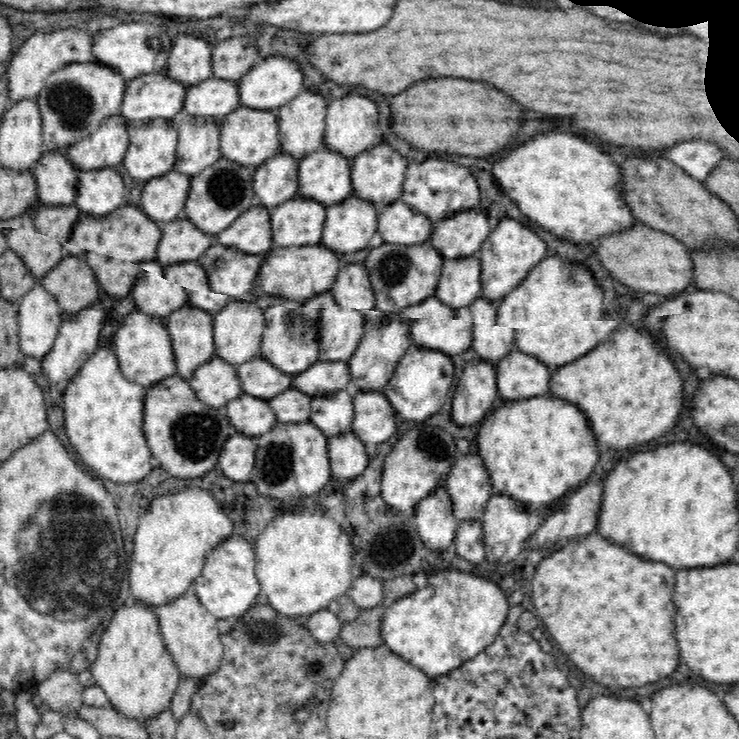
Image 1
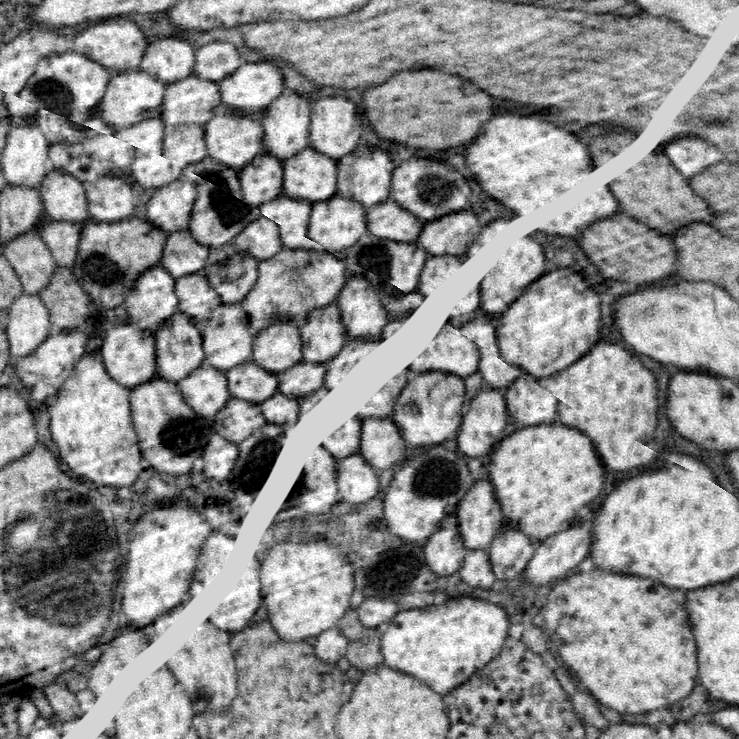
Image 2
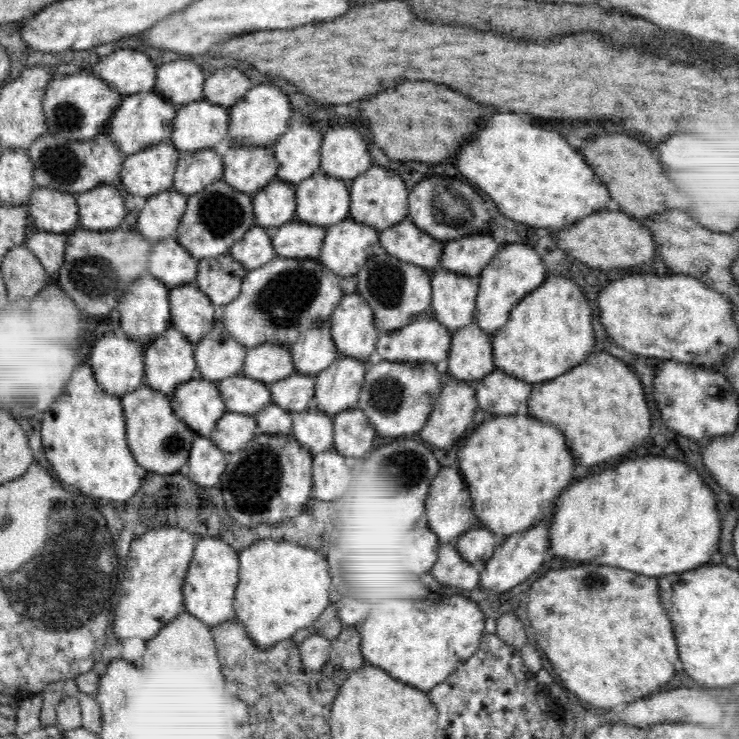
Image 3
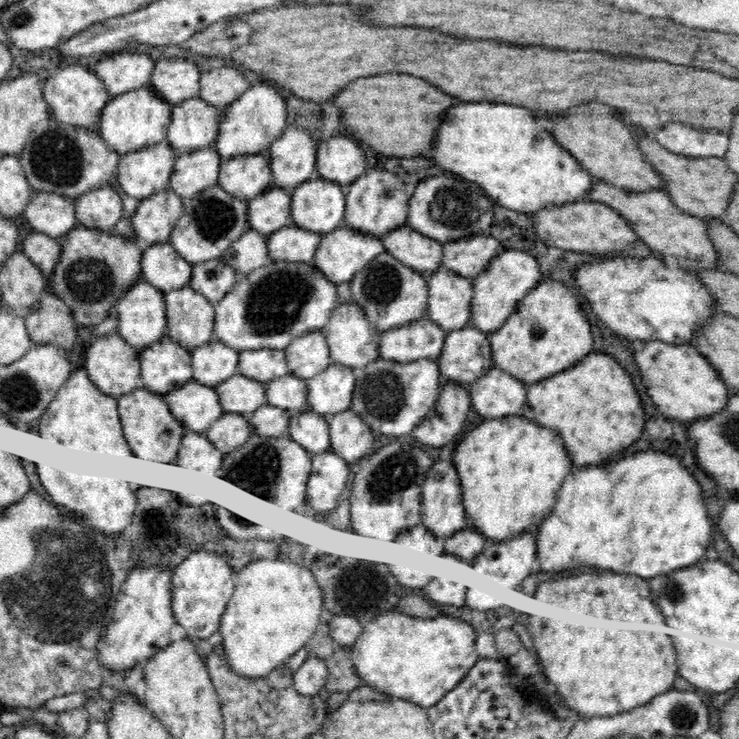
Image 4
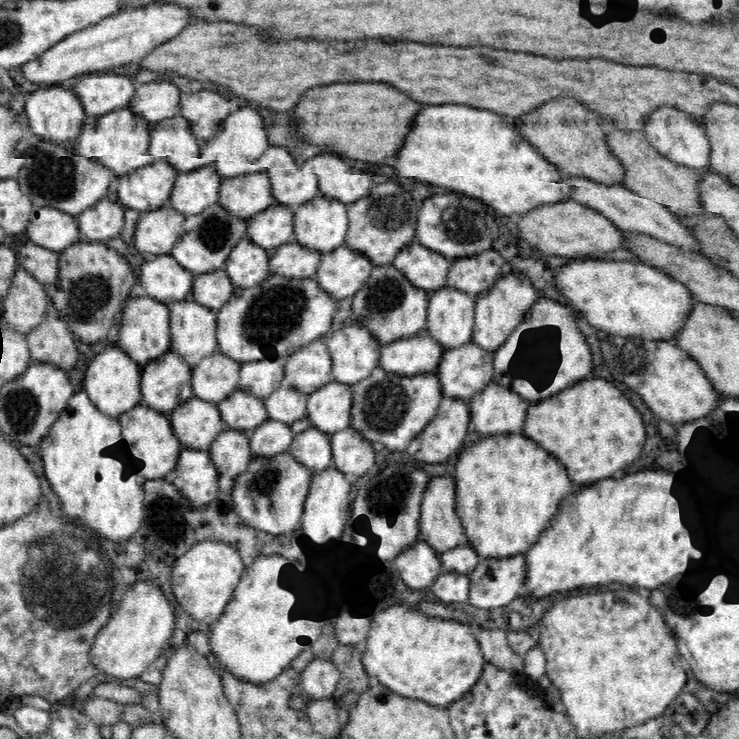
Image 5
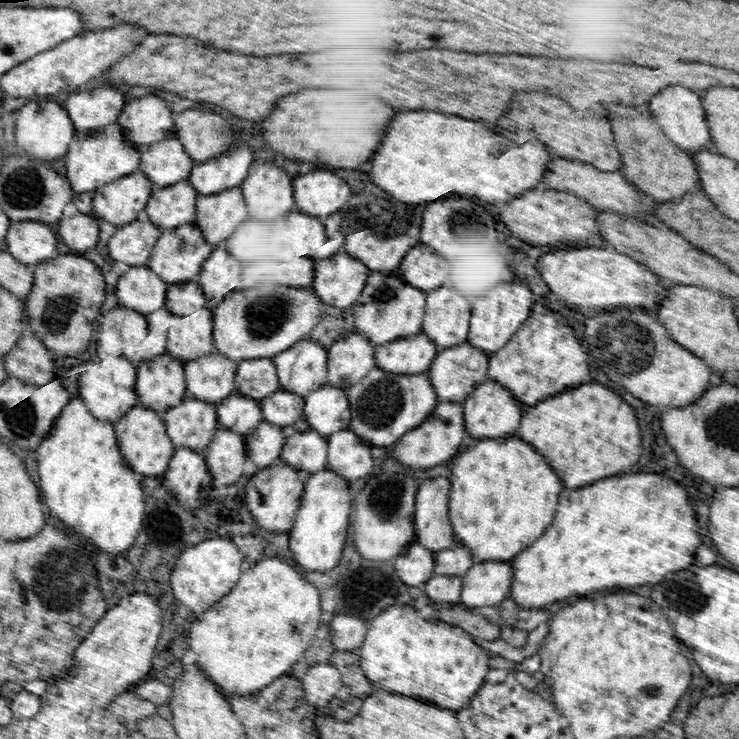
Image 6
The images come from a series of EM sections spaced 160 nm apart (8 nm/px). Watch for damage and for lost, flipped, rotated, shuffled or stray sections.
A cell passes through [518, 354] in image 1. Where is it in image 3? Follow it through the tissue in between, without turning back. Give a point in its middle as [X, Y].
[499, 393]

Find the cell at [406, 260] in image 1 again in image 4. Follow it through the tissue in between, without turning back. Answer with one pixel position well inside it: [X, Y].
[391, 294]

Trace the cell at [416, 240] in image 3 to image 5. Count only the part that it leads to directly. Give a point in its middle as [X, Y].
[424, 268]

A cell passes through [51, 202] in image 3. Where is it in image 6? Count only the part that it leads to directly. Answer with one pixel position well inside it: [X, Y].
[33, 244]

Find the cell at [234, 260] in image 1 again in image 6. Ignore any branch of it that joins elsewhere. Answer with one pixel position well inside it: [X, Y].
[187, 299]

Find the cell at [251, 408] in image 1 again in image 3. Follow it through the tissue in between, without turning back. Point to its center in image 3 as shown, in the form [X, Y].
[235, 431]

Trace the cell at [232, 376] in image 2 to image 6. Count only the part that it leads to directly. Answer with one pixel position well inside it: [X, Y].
[239, 413]

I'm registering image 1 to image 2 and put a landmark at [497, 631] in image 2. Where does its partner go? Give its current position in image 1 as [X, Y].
[488, 620]

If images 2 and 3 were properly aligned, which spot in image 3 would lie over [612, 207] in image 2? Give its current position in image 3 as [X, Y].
[617, 207]

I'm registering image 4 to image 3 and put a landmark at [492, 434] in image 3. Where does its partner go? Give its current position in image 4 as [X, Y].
[494, 426]

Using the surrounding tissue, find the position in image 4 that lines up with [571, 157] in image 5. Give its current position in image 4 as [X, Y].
[581, 150]

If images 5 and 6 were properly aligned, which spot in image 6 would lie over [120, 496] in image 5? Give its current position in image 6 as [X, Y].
[122, 489]

